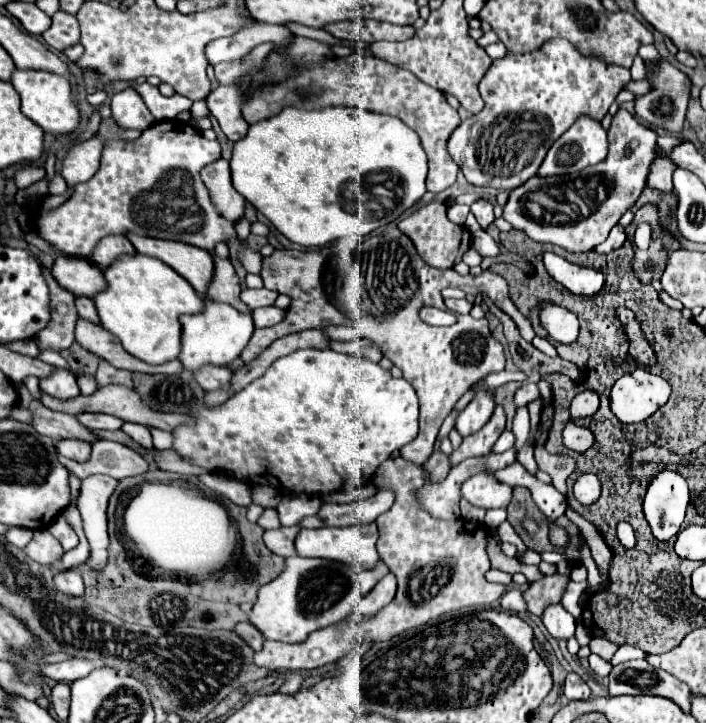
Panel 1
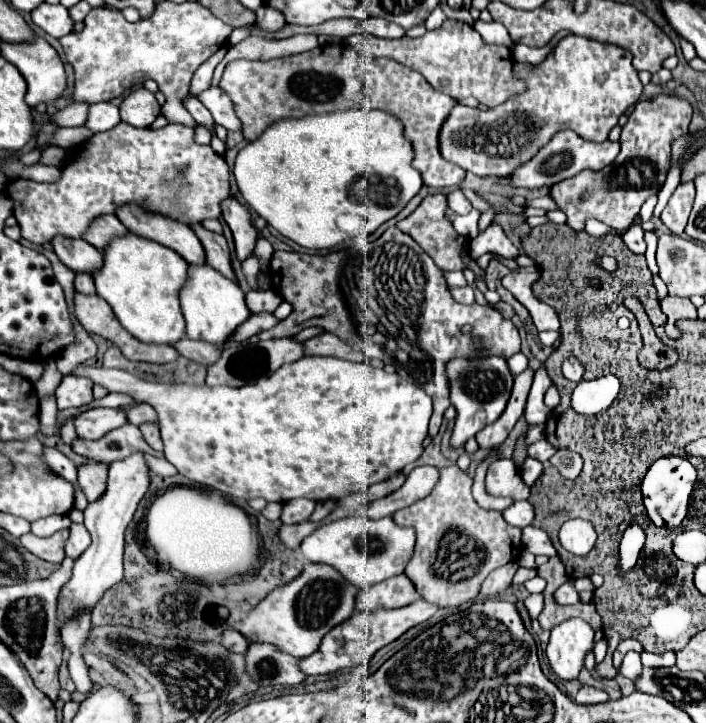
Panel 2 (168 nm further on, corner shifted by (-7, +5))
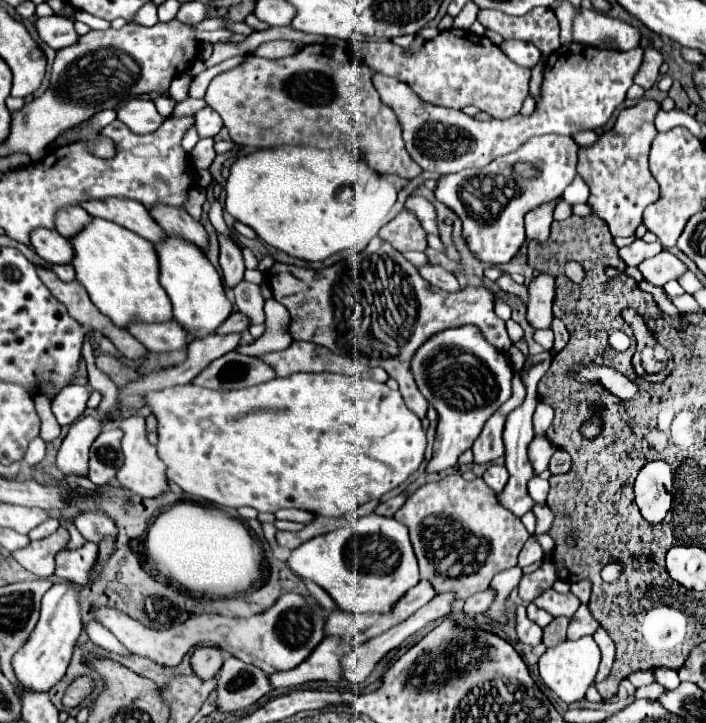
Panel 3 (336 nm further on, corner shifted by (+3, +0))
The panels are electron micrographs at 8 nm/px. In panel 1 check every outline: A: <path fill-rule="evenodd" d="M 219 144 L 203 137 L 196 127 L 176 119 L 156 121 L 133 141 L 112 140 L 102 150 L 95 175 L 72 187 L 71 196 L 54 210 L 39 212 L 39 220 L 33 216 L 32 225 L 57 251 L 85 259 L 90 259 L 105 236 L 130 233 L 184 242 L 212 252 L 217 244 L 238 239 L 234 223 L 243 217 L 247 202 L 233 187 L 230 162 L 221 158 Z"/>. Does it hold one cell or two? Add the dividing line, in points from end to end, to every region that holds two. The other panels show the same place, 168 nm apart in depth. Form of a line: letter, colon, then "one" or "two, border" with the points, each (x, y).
A: two, border (220, 158), (207, 163), (201, 169), (199, 175), (215, 208), (233, 223)

